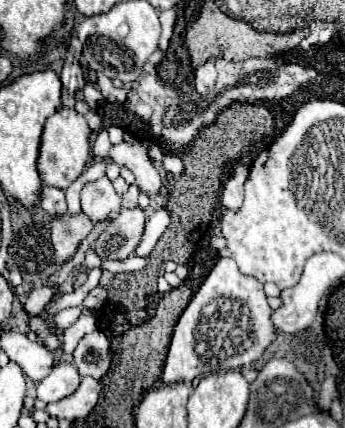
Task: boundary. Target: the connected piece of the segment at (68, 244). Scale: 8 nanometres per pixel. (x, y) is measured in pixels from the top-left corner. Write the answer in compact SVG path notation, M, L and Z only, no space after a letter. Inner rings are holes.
M69 213L55 217L51 225L55 263L69 261L75 255L79 243L89 235L91 229L93 229L93 223L85 213L79 213L77 217L71 217Z

